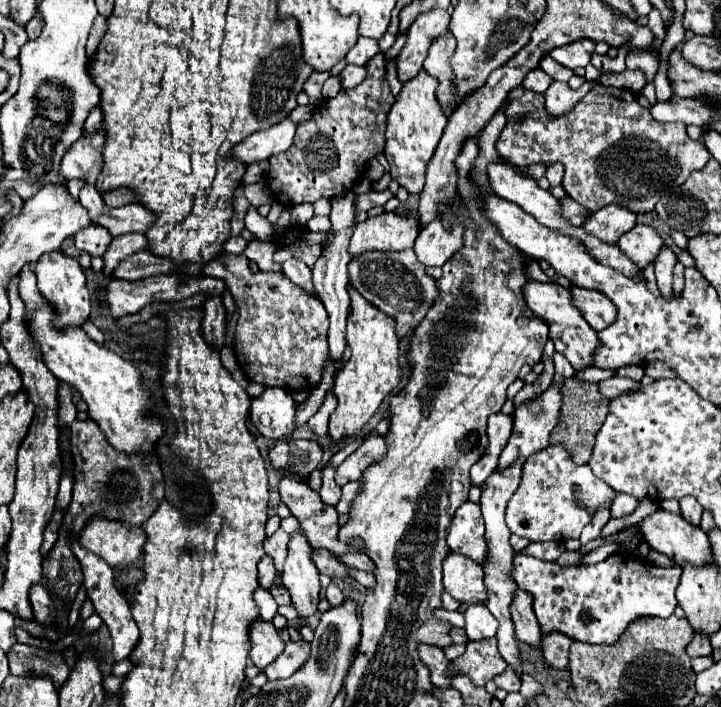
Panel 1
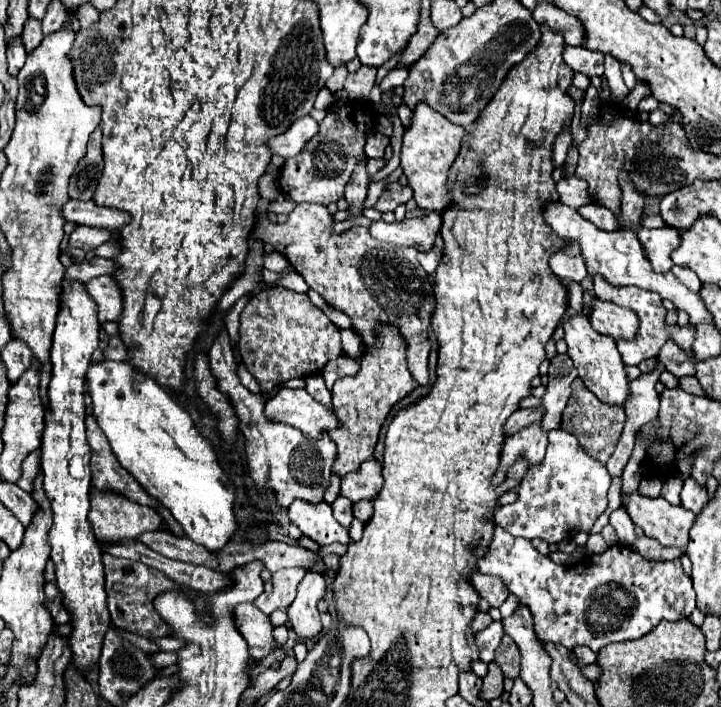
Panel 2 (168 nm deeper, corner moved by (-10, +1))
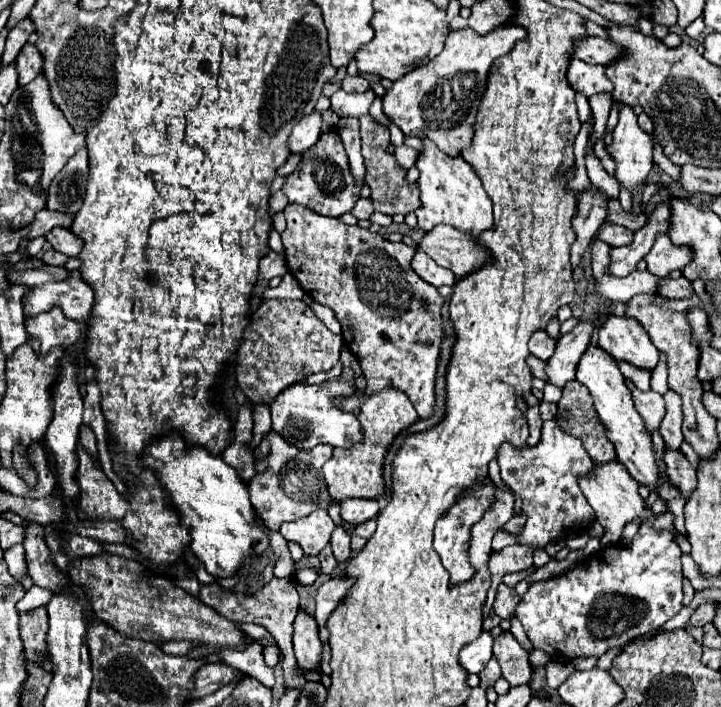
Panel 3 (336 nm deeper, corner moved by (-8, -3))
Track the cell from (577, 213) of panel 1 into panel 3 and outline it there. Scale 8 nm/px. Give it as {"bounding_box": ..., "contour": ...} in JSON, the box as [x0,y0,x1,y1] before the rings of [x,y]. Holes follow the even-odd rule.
{"bounding_box":[600,223,634,247],"contour":[[[606,223],[602,229],[600,229],[600,239],[604,243],[610,243],[612,247],[618,247],[618,245],[630,245],[632,239],[634,239],[634,233],[626,227],[620,227],[620,225],[614,225],[614,223]]]}

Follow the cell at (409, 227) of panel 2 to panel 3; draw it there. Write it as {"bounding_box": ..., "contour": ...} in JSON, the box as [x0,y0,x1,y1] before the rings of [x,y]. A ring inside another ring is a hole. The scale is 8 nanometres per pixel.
{"bounding_box":[418,225,492,279],"contour":[[[438,225],[426,233],[418,243],[418,251],[424,251],[438,265],[450,269],[456,279],[462,279],[492,263],[486,247],[478,245],[478,241],[470,239],[470,235],[450,225]]]}

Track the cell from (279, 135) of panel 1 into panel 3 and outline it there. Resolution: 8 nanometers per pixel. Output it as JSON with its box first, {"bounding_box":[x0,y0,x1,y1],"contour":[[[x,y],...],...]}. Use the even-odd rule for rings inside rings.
{"bounding_box":[290,111,322,153],"contour":[[[312,111],[306,115],[290,135],[290,151],[292,153],[304,153],[310,149],[318,139],[320,139],[320,125],[322,125],[322,115],[318,111]]]}

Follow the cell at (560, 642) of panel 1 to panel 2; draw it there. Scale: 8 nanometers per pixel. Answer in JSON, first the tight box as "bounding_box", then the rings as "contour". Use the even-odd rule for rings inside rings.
{"bounding_box":[574,647,596,667],"contour":[[[576,647],[576,649],[574,649],[574,655],[576,655],[578,667],[584,667],[584,665],[596,661],[596,653],[594,653],[590,647]]]}

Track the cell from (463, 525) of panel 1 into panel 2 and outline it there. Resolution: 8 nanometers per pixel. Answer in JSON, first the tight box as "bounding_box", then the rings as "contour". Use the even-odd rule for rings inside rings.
{"bounding_box":[478,525,696,653],"contour":[[[494,525],[494,539],[488,551],[478,559],[478,571],[484,575],[494,575],[504,581],[510,593],[518,597],[520,603],[528,605],[534,617],[534,631],[540,639],[560,643],[566,649],[574,649],[576,645],[586,645],[594,653],[610,643],[622,643],[628,639],[640,639],[648,631],[652,631],[660,621],[678,621],[690,617],[696,607],[696,595],[692,589],[692,579],[682,571],[678,559],[674,561],[648,561],[640,553],[612,545],[600,555],[586,557],[576,567],[558,565],[548,555],[540,555],[532,541],[508,535],[502,527]]]}

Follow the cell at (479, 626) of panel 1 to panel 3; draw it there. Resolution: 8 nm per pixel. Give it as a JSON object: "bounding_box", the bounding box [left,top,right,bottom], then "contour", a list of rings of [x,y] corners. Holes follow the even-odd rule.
{"bounding_box":[458,631,494,673],"contour":[[[484,631],[478,639],[474,639],[474,643],[468,643],[466,647],[462,647],[458,655],[462,669],[468,673],[480,673],[492,657],[492,641],[494,641],[492,635]]]}

